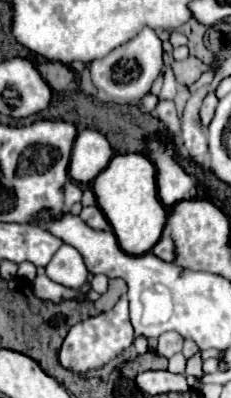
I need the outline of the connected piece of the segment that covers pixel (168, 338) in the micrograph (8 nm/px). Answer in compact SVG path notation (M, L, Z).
M165 332L157 338L157 352L165 358L171 358L183 348L183 336L177 332Z

